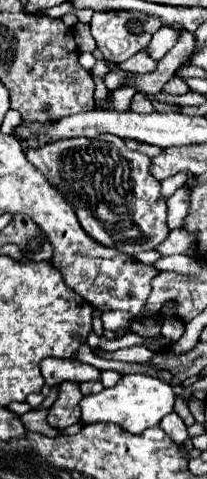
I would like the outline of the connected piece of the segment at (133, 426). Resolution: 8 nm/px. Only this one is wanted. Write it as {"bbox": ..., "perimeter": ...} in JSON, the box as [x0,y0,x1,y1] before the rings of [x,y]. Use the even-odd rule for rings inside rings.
{"bbox":[80,375,176,433],"perimeter":[[[124,375],[116,387],[104,389],[98,395],[86,395],[80,401],[80,409],[82,409],[82,421],[86,425],[96,421],[110,421],[122,425],[130,433],[142,433],[146,427],[158,425],[164,415],[172,413],[174,401],[176,395],[172,385],[148,375]]]}

